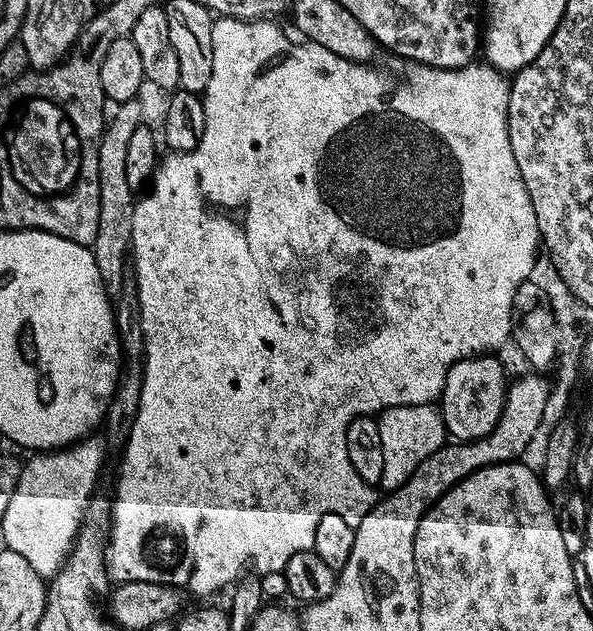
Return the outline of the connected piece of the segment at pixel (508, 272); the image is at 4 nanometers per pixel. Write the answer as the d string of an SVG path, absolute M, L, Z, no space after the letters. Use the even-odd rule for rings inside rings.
M221 16L221 17L219 17L219 18L216 18L216 19L213 19L213 21L212 21L212 49L213 49L213 50L214 50L214 58L213 58L213 59L212 59L212 73L211 73L211 74L210 74L210 82L209 82L209 83L208 83L208 87L207 87L207 88L206 88L206 90L205 90L205 91L204 91L204 92L203 92L203 93L202 93L202 99L203 99L203 101L204 101L204 109L205 109L205 110L206 110L206 130L205 130L205 131L204 131L204 133L203 133L203 134L202 134L202 142L198 142L198 146L197 146L197 147L196 147L196 148L195 148L195 150L194 150L194 151L193 151L193 152L172 152L172 153L171 153L171 154L168 154L168 157L166 157L166 158L165 158L165 160L164 160L164 157L163 157L163 159L161 159L161 160L160 160L160 161L159 161L159 164L158 164L158 167L157 167L157 169L156 169L156 171L155 171L155 173L154 173L154 179L153 179L153 180L152 180L152 181L151 181L151 184L150 184L150 189L151 189L151 188L152 188L152 193L150 193L150 194L149 194L149 196L144 196L144 197L142 197L142 198L141 198L141 197L139 197L139 199L137 199L137 200L136 200L136 209L135 209L135 210L134 210L134 226L133 226L133 227L132 227L132 247L131 247L131 249L130 249L130 254L131 254L131 257L132 257L132 260L133 260L133 263L134 263L134 268L135 268L135 264L136 264L136 273L134 273L134 279L135 279L135 281L136 281L136 289L137 289L137 290L138 290L138 302L139 302L139 303L140 303L140 332L141 332L141 333L142 333L142 337L143 337L143 336L144 336L144 344L143 344L143 340L142 340L142 351L143 351L143 357L144 357L144 381L143 381L143 382L142 382L142 392L141 392L141 401L140 401L140 402L138 402L138 412L137 412L137 417L136 417L136 418L134 418L134 424L133 424L133 429L132 429L132 430L130 430L130 434L129 434L129 438L128 438L128 441L127 441L127 443L125 443L125 444L124 444L124 445L123 445L123 448L122 448L122 450L124 450L124 457L122 457L122 458L121 458L121 460L120 460L120 477L118 477L118 478L117 478L117 480L116 480L116 497L114 497L114 498L113 498L113 500L112 500L112 529L110 529L110 530L109 530L109 532L106 532L106 563L107 563L107 566L108 566L108 575L109 575L109 577L111 577L111 579L112 579L112 580L113 580L113 581L116 581L116 582L123 582L123 581L126 581L126 580L133 580L133 581L134 581L134 582L154 582L154 583L155 583L155 584L170 584L170 585L172 585L172 587L174 587L174 588L178 588L178 589L181 589L181 590L184 590L184 589L187 589L187 588L186 588L186 586L187 586L187 584L188 584L188 588L189 588L189 590L190 590L190 591L192 591L192 592L193 592L193 594L194 594L194 595L196 595L196 596L208 596L208 595L210 595L210 594L211 594L211 592L216 592L216 591L218 591L218 590L219 590L219 588L224 588L224 587L226 587L226 588L225 588L225 589L227 589L227 588L228 588L228 587L229 587L229 586L232 586L232 585L235 585L235 584L236 584L236 583L237 583L237 581L239 581L239 579L240 579L240 577L241 577L241 576L243 576L243 575L245 575L245 573L247 573L247 572L248 572L248 571L249 571L249 570L251 570L251 571L252 571L252 572L253 572L253 573L256 573L256 574L263 574L263 573L266 573L266 572L283 572L283 571L284 571L284 567L285 567L285 566L286 566L286 564L287 564L287 562L289 562L289 561L290 561L290 558L291 558L291 557L292 557L292 556L293 556L293 555L294 555L294 554L296 554L296 553L298 553L298 552L304 552L304 551L306 551L306 550L308 550L308 549L311 549L311 548L312 548L312 547L313 547L313 544L314 544L314 542L315 542L315 531L316 531L316 529L317 529L317 527L318 527L318 522L320 522L320 521L321 521L321 519L322 519L322 516L323 516L323 515L326 515L326 514L338 514L338 515L341 515L341 516L342 516L342 518L344 518L344 519L345 519L345 520L346 520L346 522L348 522L348 523L349 523L349 526L351 526L351 527L352 527L352 528L354 528L354 529L355 529L355 528L356 528L356 527L357 527L357 526L359 526L359 524L360 524L360 523L361 523L361 522L362 522L362 518L366 518L366 514L367 514L367 513L368 513L368 512L369 512L369 511L370 511L370 510L371 510L371 508L375 508L375 507L376 507L376 505L377 505L377 503L378 503L378 495L377 495L377 496L376 496L376 492L377 492L377 489L376 489L376 488L375 488L375 487L373 487L373 485L371 485L371 484L367 484L367 483L366 483L366 482L362 482L362 478L358 478L358 474L354 474L354 466L350 466L350 458L349 458L349 457L348 457L348 455L347 455L347 454L346 454L346 430L347 430L347 429L348 429L348 427L349 427L349 426L350 426L350 422L351 422L351 421L352 421L352 420L353 420L353 419L354 419L354 417L356 417L356 416L372 416L372 415L373 415L373 413L374 413L374 414L379 414L379 413L381 413L381 412L385 412L385 410L387 410L387 408L393 408L393 407L394 407L394 406L414 406L414 405L415 405L415 404L432 404L432 403L433 403L433 402L436 402L436 401L439 401L439 399L440 399L440 391L442 391L442 390L443 390L443 389L444 389L444 383L445 383L445 382L446 382L446 374L447 374L447 373L448 373L448 371L449 371L449 370L450 370L450 366L454 366L454 362L458 362L458 361L459 361L459 360L465 360L465 359L466 359L466 358L470 358L470 357L471 357L471 356L482 356L482 355L485 355L485 354L492 354L492 353L495 353L495 352L496 352L496 351L497 351L497 350L496 350L496 349L495 349L495 348L500 348L500 347L502 347L502 346L503 346L503 344L504 344L504 343L506 343L506 344L508 344L508 343L509 343L509 340L510 340L510 337L511 337L511 334L512 334L512 303L513 303L513 302L514 302L514 296L515 296L515 292L516 292L516 288L517 288L517 287L519 287L519 285L520 285L520 284L521 284L521 283L523 283L523 282L524 282L524 281L527 281L527 280L528 280L528 279L529 279L529 277L531 277L531 276L532 276L532 275L533 275L533 274L531 274L531 272L532 272L532 267L534 267L534 266L535 266L535 264L536 264L536 247L537 247L537 248L538 248L538 249L539 249L539 248L540 248L540 247L541 247L541 244L542 244L542 241L541 241L541 238L540 238L540 231L539 231L539 230L538 230L538 218L537 218L537 217L536 217L536 215L535 215L535 214L534 214L534 206L533 206L533 205L532 205L532 203L531 203L531 202L530 202L530 194L529 194L529 193L528 193L528 191L527 191L527 190L526 190L526 186L525 186L525 185L524 185L524 183L523 183L523 182L522 182L522 174L521 174L521 173L520 173L520 171L519 171L519 170L518 170L518 162L514 162L514 150L510 150L510 134L509 134L509 133L508 133L508 89L509 89L509 87L510 87L510 80L509 80L509 77L508 77L508 76L507 76L507 75L505 75L505 73L503 73L503 72L499 72L499 71L498 71L498 70L497 70L497 69L496 69L496 68L494 68L494 67L492 67L492 65L491 65L491 64L489 64L489 63L487 63L487 62L473 62L473 63L470 63L470 64L468 64L468 65L467 65L467 66L466 66L466 67L464 67L464 68L427 68L427 67L426 67L426 66L425 66L425 64L417 64L417 65L415 65L415 66L412 66L412 67L409 67L409 69L410 69L410 70L409 70L409 72L408 72L408 84L400 84L400 85L398 85L398 86L397 86L397 88L396 88L396 89L394 89L394 90L393 90L393 92L392 92L392 84L391 84L391 82L390 82L390 81L388 81L388 80L387 80L387 78L386 78L386 77L384 77L384 76L383 76L383 74L382 74L382 73L380 73L380 72L375 72L375 70L374 70L374 69L372 69L372 66L369 66L369 65L368 65L368 64L355 64L355 63L354 63L354 61L352 61L352 60L347 60L347 59L346 59L346 58L338 58L338 54L330 54L330 50L326 50L326 49L325 49L325 48L323 48L323 47L322 47L322 46L318 46L318 45L317 45L317 44L309 44L309 43L307 43L307 42L299 42L299 43L300 43L300 44L295 44L295 42L294 42L294 41L292 41L292 40L291 40L291 38L290 38L290 37L288 37L288 36L287 36L287 34L286 34L286 33L284 33L284 32L283 32L283 30L282 30L282 29L280 29L280 28L279 28L279 26L278 26L278 25L276 25L276 24L279 24L279 23L276 23L276 22L273 22L273 21L272 21L272 20L271 20L271 19L266 19L266 20L235 20L235 19L234 19L234 18L230 18L230 17L229 17L229 16Z

